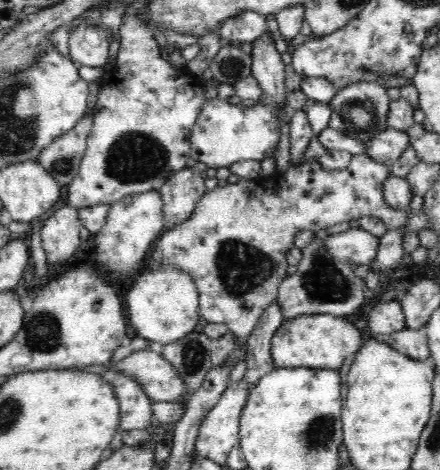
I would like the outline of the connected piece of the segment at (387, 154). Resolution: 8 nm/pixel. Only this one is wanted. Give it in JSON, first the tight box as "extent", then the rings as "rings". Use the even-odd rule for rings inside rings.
{"extent":[364,128,411,167],"rings":[[[388,128],[386,131],[370,138],[369,141],[364,143],[364,146],[366,147],[366,154],[371,159],[390,167],[401,157],[409,144],[411,143],[407,132]]]}

